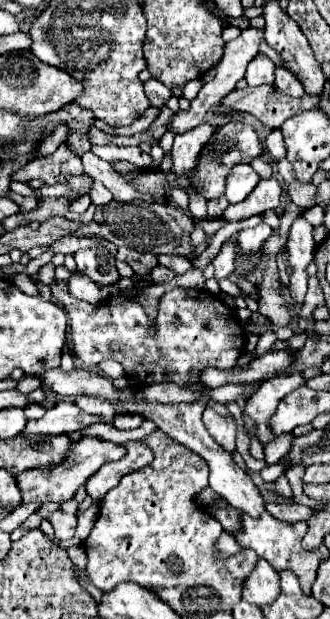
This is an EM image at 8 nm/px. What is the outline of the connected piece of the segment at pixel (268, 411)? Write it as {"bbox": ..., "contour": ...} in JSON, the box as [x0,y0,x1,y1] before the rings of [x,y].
{"bbox":[246,374,304,444],"contour":[[[300,374],[266,380],[260,386],[260,390],[246,402],[246,414],[256,420],[256,424],[258,424],[258,440],[262,444],[268,444],[270,440],[274,440],[274,434],[268,428],[268,420],[276,412],[278,402],[286,394],[290,394],[292,390],[300,388],[302,382],[304,382],[304,378]]]}

